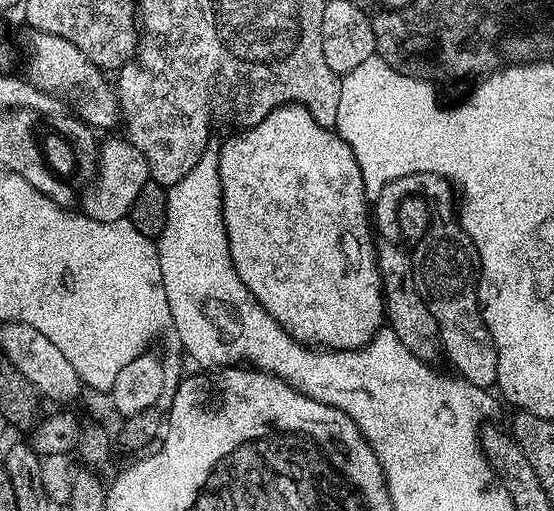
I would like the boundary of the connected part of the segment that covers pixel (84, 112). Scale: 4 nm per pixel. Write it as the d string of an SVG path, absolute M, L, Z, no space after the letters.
M24 30L20 36L20 44L24 47L24 72L27 83L32 87L48 93L49 97L56 98L61 96L64 100L72 103L71 111L80 119L84 120L93 130L100 128L112 128L121 123L120 99L116 96L116 89L110 83L105 73L98 66L94 66L94 62L90 62L90 58L86 58L86 54L82 54L82 50L78 50L78 46L74 46L74 42L66 42L66 38L58 38L54 34L46 34L35 30Z

